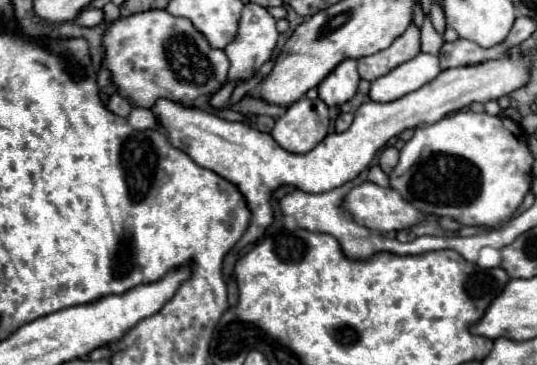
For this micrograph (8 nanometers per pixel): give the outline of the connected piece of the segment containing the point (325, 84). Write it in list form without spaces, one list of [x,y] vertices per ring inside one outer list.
[[[345,59],[319,83],[317,89],[319,89],[319,97],[329,107],[333,107],[349,101],[357,93],[357,85],[359,85],[357,61]]]

